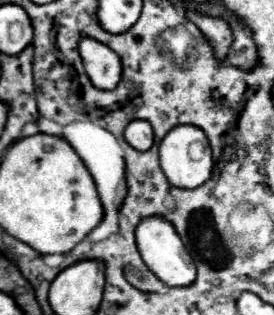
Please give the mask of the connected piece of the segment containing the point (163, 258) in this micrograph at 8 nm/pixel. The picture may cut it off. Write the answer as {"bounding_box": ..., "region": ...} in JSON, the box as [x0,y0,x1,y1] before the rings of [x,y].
{"bounding_box":[136,215,196,287],"region":[[[152,215],[152,217],[146,217],[140,221],[140,225],[136,227],[136,245],[138,245],[138,251],[140,251],[146,267],[166,285],[184,287],[196,279],[196,267],[194,267],[190,253],[186,251],[174,225],[168,219],[164,219],[162,215]]]}

